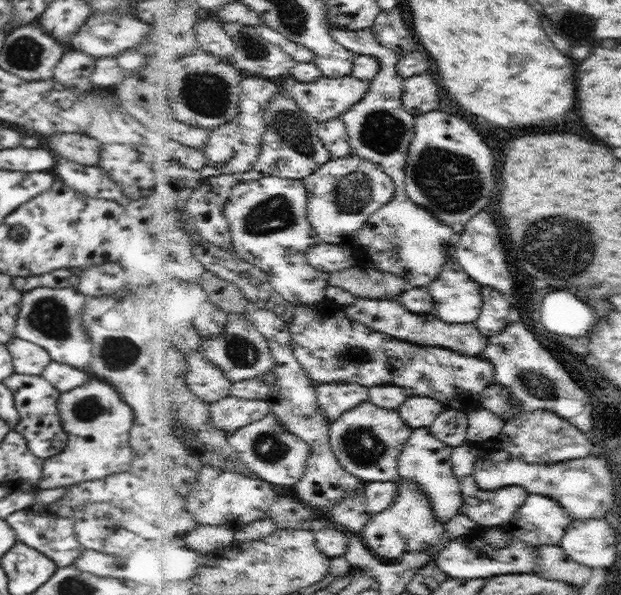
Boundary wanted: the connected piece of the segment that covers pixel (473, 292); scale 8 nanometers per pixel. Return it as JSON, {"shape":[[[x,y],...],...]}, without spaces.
{"shape":[[[458,259],[444,267],[440,280],[429,286],[436,302],[436,315],[447,323],[472,324],[483,316],[483,286],[471,277]]]}

